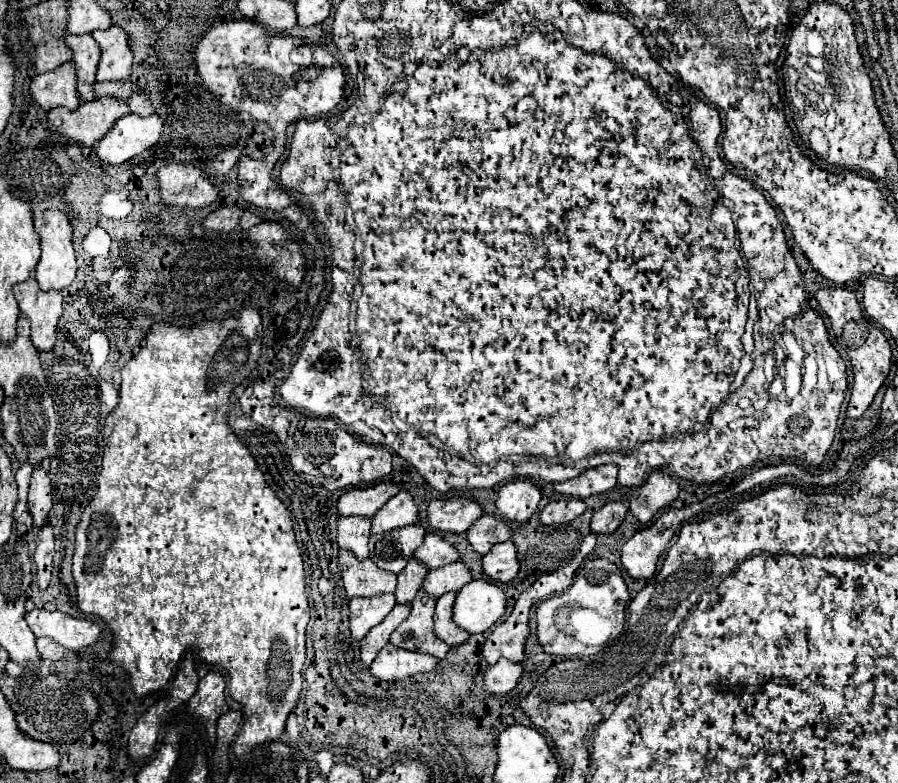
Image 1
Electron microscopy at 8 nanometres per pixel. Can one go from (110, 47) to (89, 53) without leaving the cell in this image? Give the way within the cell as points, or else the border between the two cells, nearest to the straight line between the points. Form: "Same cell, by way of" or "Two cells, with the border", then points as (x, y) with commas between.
Two cells, with the border (91, 34), (94, 37), (94, 40), (97, 42), (97, 45), (100, 49), (100, 59), (95, 77), (96, 83)

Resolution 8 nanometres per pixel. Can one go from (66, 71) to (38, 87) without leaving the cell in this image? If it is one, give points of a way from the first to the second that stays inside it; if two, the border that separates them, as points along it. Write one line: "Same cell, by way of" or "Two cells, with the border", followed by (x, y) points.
Same cell, by way of (42, 82)

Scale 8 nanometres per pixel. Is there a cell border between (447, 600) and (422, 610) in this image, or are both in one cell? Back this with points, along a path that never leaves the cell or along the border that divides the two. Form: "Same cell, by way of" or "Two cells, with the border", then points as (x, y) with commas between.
Two cells, with the border (436, 600), (435, 612), (433, 615), (434, 632), (435, 635), (439, 639), (441, 639), (443, 643), (446, 643), (450, 648)

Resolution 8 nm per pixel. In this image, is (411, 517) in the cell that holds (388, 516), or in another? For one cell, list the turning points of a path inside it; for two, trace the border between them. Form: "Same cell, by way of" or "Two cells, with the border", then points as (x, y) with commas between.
Same cell, by way of (400, 512)

